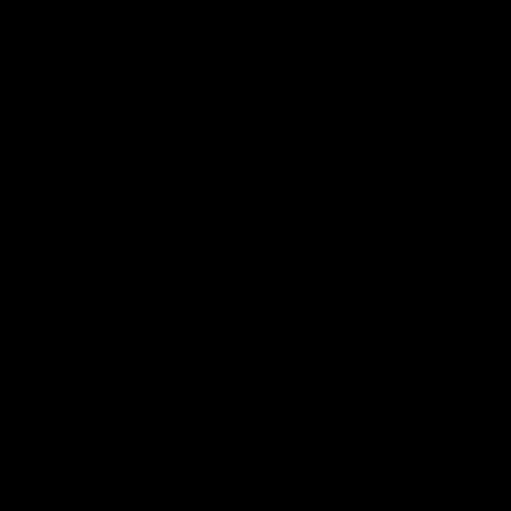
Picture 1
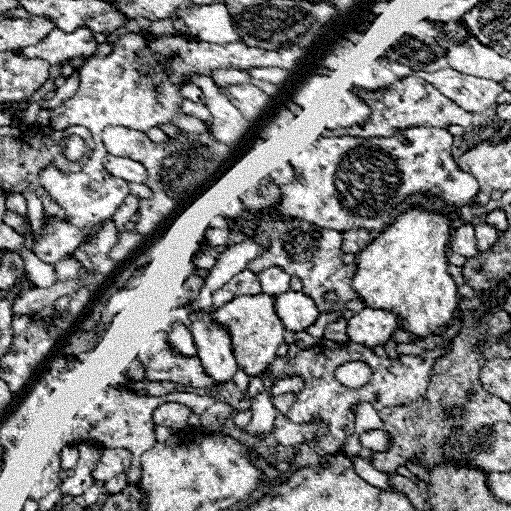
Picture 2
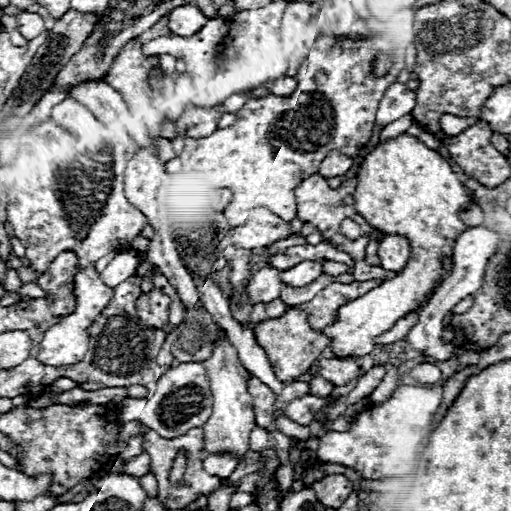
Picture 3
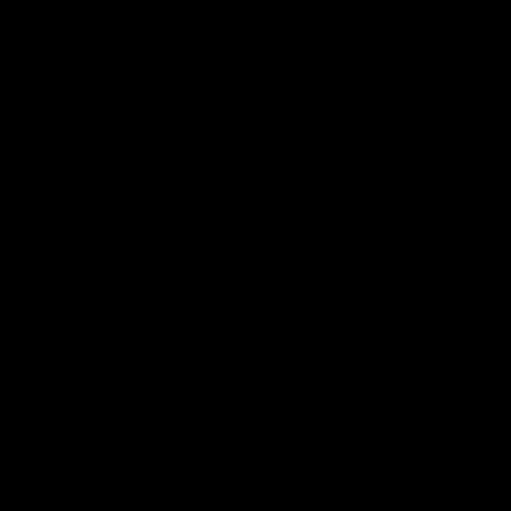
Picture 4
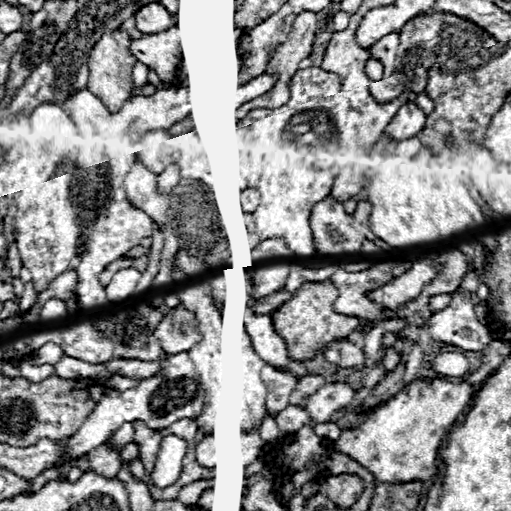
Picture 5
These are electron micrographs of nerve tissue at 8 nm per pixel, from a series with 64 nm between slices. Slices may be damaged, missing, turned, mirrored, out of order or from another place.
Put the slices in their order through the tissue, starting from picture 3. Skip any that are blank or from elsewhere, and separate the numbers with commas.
3, 5, 2

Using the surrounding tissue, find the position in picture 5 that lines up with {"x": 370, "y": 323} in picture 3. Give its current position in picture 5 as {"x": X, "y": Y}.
{"x": 393, "y": 309}

